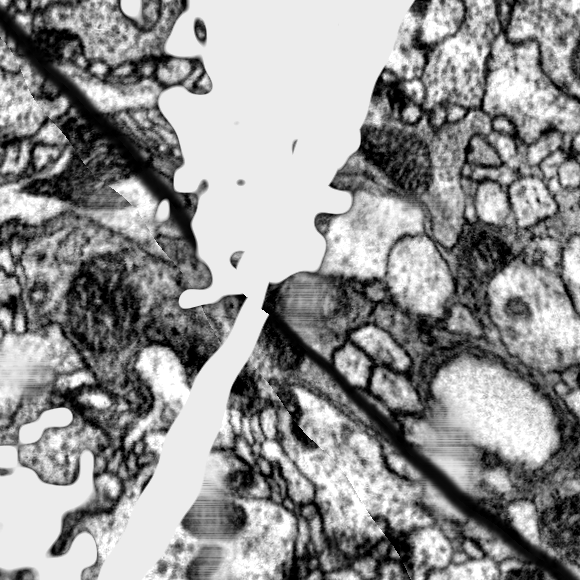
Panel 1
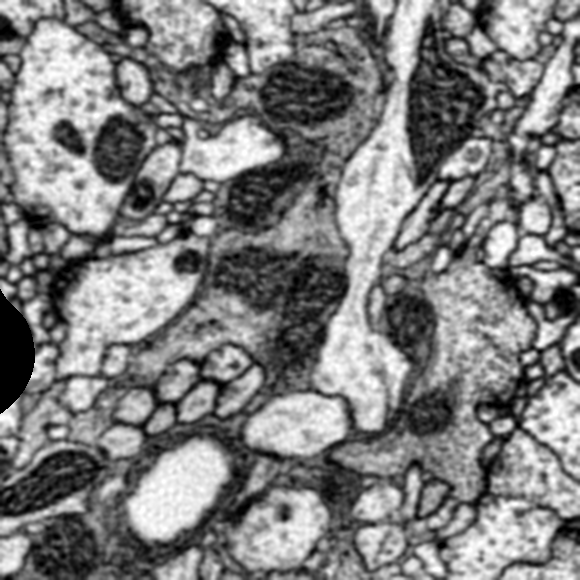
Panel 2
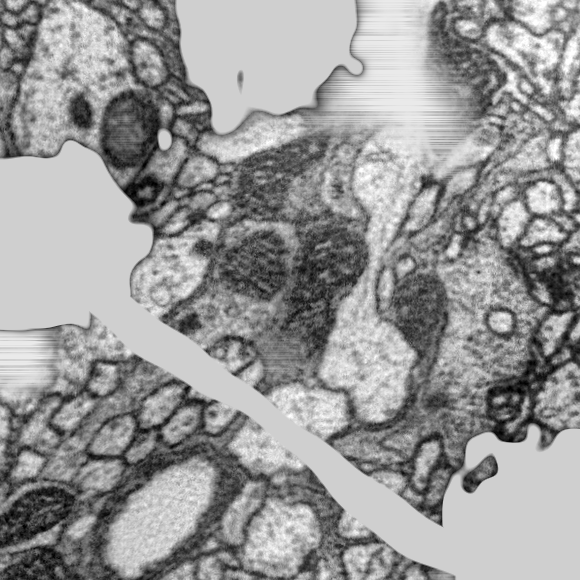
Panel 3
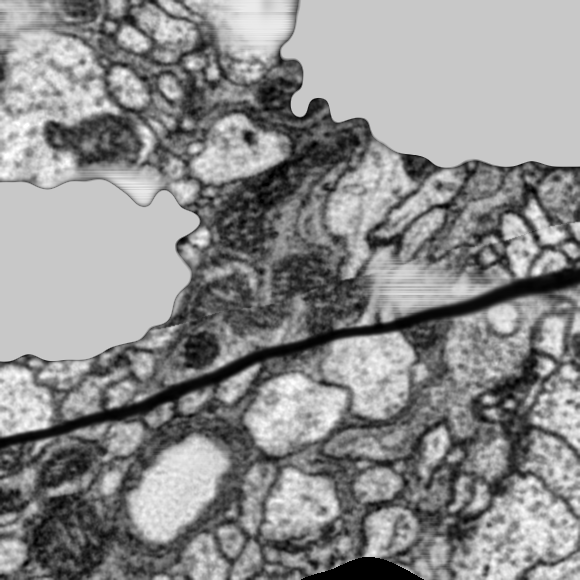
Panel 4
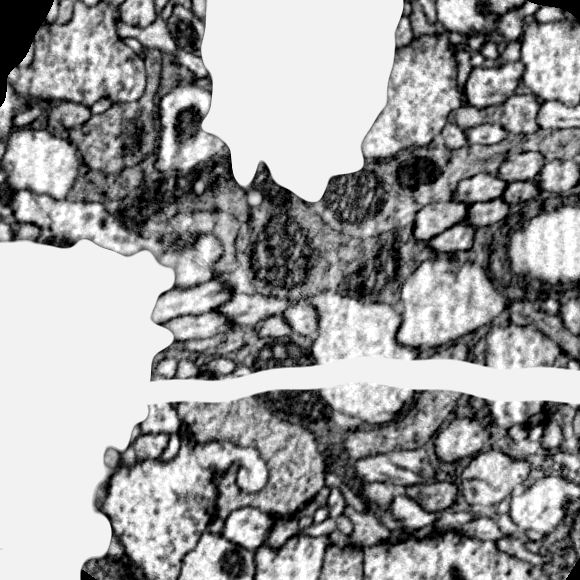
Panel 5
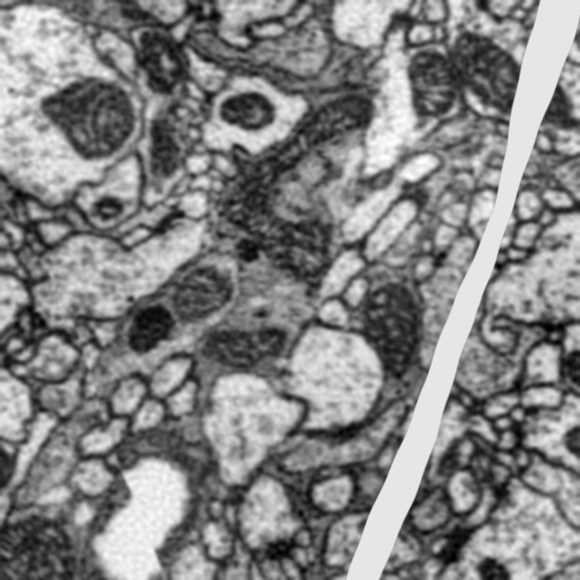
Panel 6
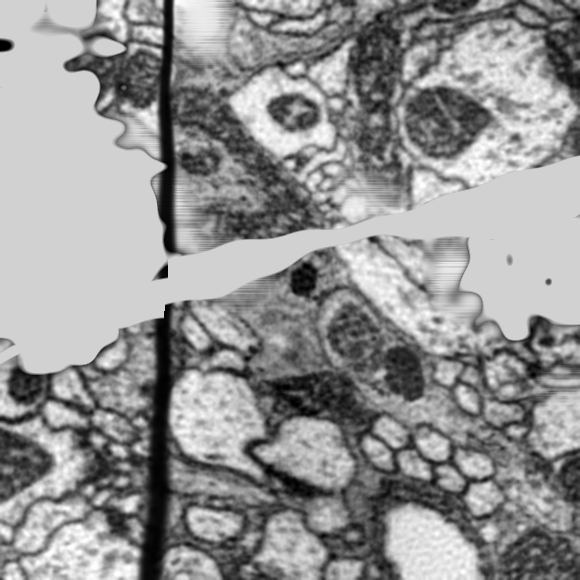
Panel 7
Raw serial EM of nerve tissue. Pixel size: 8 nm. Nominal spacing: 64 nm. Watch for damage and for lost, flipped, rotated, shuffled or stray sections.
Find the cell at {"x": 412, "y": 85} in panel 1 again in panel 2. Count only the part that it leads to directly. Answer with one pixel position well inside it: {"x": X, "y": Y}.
{"x": 499, "y": 427}

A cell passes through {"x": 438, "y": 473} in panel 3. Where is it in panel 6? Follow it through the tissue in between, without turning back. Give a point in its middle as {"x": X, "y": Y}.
{"x": 435, "y": 512}

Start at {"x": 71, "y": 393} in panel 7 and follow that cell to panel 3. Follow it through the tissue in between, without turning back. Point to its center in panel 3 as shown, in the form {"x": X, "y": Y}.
{"x": 549, "y": 338}

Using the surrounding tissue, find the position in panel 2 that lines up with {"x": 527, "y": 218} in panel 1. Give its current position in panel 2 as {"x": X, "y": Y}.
{"x": 364, "y": 537}

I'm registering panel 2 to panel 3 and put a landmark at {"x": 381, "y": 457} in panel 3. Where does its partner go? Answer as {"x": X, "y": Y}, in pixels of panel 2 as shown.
{"x": 371, "y": 472}

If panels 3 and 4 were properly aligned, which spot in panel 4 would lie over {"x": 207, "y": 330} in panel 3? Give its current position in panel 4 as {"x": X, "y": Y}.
{"x": 219, "y": 357}

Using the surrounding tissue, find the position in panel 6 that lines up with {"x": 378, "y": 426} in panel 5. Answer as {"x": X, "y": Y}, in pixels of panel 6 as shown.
{"x": 376, "y": 415}

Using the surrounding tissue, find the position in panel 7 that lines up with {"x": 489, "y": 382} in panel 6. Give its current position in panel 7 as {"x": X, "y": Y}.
{"x": 124, "y": 402}

